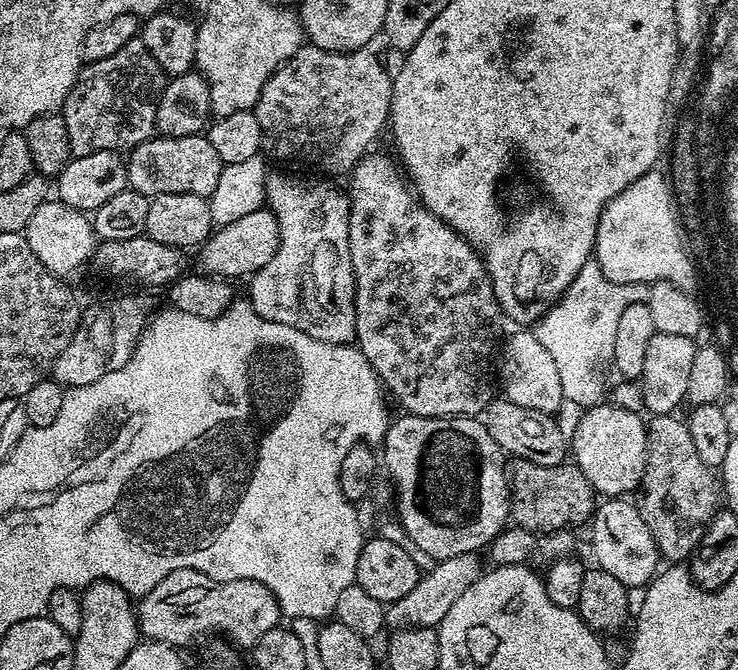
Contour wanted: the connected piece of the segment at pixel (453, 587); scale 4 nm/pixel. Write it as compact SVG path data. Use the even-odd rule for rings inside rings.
M474 552L455 555L454 558L437 561L429 573L421 577L416 586L402 598L387 605L384 613L385 625L392 630L409 627L437 627L444 620L450 608L458 602L462 596L473 585L473 582L483 573L481 557Z

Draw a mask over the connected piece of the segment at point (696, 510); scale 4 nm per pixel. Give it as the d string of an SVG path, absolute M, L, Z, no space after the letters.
M679 415L652 416L647 421L648 445L656 448L656 464L652 464L652 496L656 496L656 508L672 508L672 516L648 516L644 519L652 537L656 539L659 555L668 559L668 562L684 562L688 555L699 549L703 538L705 526L713 520L722 508L722 484L717 473L707 464L700 463L698 450L694 446L694 438L683 419Z

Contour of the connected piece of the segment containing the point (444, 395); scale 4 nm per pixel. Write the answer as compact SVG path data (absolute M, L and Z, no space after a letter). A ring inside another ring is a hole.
M365 154L356 161L350 173L352 181L348 184L349 189L347 188L350 193L350 211L348 213L350 258L354 262L354 274L356 275L355 343L358 345L360 353L368 360L368 365L371 366L373 372L383 382L387 391L389 388L396 395L397 400L404 407L405 413L413 416L479 417L494 398L492 375L495 377L498 372L498 344L496 348L496 339L500 336L500 320L502 321L500 304L496 301L496 295L492 289L492 280L488 277L488 269L484 267L483 259L477 255L472 245L459 232L453 232L434 213L414 203L413 193L406 187L401 173L399 171L396 173L392 169L386 157L372 155Z

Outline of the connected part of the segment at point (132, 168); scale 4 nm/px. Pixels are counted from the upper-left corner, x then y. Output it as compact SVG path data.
M157 135L127 153L124 179L131 191L149 198L162 194L194 194L207 198L218 182L221 167L220 159L203 135L182 138Z

